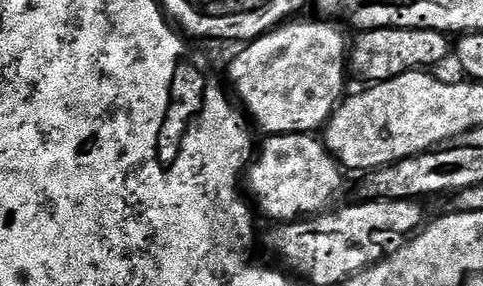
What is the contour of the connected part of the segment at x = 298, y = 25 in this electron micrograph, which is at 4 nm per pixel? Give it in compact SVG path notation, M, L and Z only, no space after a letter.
M295 18L290 22L284 22L277 28L271 29L265 36L259 36L256 40L250 41L235 56L235 61L231 64L231 80L235 83L234 95L241 101L242 107L245 109L246 115L250 117L256 125L260 124L267 134L282 134L284 132L306 132L308 134L318 133L320 130L326 129L327 123L330 122L331 116L336 108L343 103L347 88L347 76L349 77L349 40L343 37L341 29L335 25L335 22L328 22L326 19L319 20L299 20L303 18Z

